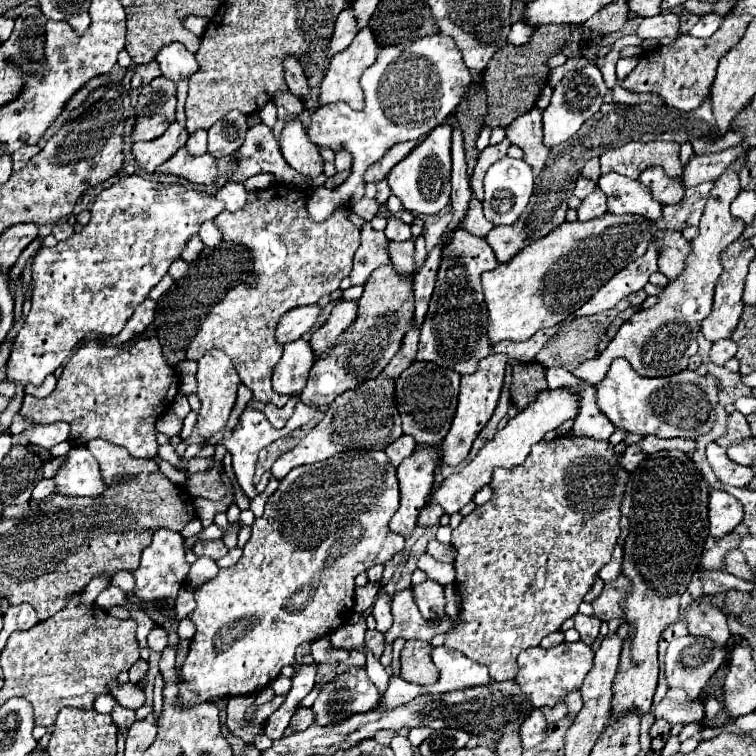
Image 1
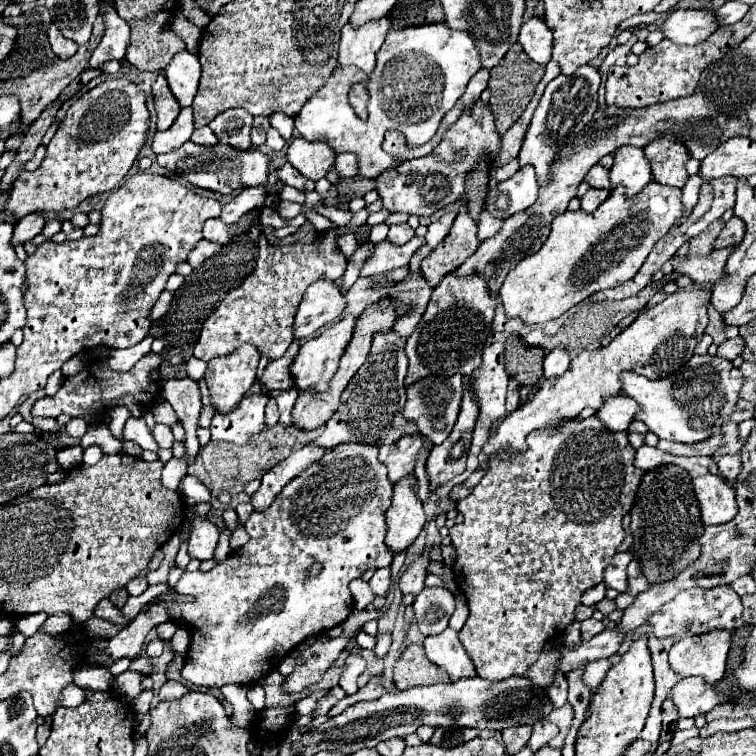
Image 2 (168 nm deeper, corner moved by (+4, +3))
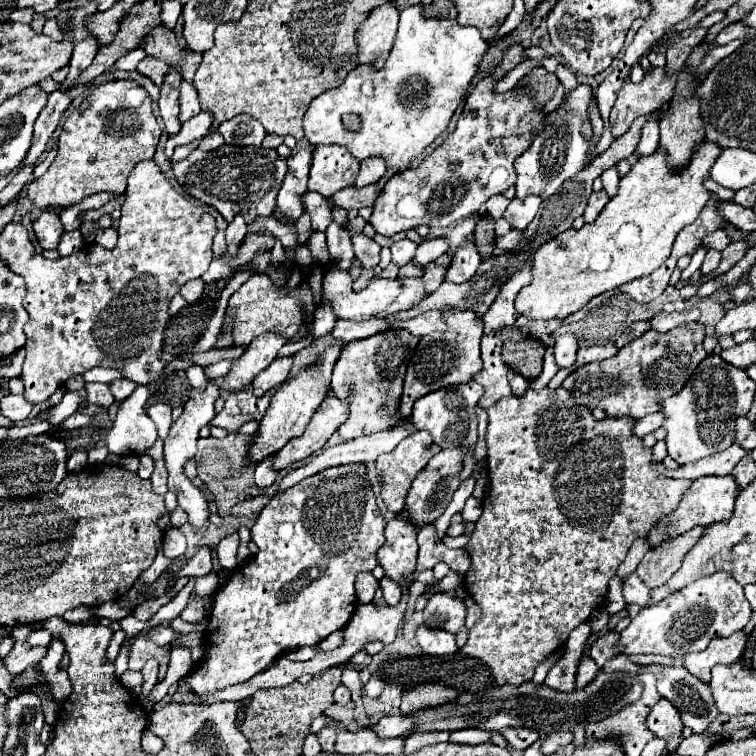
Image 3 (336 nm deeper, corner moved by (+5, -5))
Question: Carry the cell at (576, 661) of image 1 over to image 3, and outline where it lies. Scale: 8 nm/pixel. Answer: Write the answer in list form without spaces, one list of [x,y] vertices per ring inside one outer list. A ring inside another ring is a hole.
[[[725,572],[711,574],[695,580],[677,594],[667,596],[655,606],[641,608],[631,624],[619,634],[615,652],[661,656],[685,656],[689,652],[701,652],[713,638],[727,638],[733,632],[743,630],[749,618],[751,608],[743,596],[743,586],[731,580],[731,576]]]

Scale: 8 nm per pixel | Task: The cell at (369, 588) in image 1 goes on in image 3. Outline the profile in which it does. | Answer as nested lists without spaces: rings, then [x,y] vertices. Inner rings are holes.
[[[361,572],[355,580],[355,590],[357,590],[357,600],[359,604],[369,604],[379,588],[379,580],[371,572]]]

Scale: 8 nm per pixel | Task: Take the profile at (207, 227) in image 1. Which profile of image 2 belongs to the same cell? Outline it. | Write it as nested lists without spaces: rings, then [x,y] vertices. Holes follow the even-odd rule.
[[[216,218],[206,220],[206,222],[204,222],[204,238],[206,238],[206,240],[210,240],[210,242],[228,244],[228,242],[232,240],[232,236],[228,234],[228,230],[230,230],[230,228],[232,228],[232,226],[224,224],[222,220],[216,220]]]

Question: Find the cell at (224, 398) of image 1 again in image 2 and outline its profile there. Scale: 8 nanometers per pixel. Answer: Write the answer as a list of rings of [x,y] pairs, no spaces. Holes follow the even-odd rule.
[[[244,342],[232,354],[212,358],[206,370],[206,384],[210,388],[212,406],[218,412],[230,412],[256,380],[260,350]]]

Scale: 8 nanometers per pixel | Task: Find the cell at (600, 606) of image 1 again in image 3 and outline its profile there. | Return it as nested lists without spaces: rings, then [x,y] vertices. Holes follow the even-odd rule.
[[[693,528],[681,536],[677,536],[675,540],[665,542],[663,546],[651,548],[643,560],[639,562],[635,574],[649,586],[649,588],[659,588],[663,586],[681,566],[685,554],[689,552],[691,546],[695,546],[695,542],[703,536],[705,528]]]

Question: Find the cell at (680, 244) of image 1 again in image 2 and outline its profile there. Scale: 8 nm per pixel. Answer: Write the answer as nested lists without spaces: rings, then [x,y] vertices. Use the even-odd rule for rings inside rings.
[[[736,246],[722,248],[720,252],[710,252],[708,256],[694,256],[694,258],[672,258],[674,272],[686,274],[694,280],[696,286],[702,284],[716,284],[726,274],[726,260],[734,252]]]

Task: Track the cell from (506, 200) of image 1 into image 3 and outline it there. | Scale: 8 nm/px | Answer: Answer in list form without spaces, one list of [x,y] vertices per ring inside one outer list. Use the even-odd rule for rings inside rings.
[[[527,196],[525,200],[513,198],[503,214],[503,218],[511,224],[511,228],[515,230],[525,230],[527,224],[535,218],[537,210],[541,206],[541,198],[539,196]]]

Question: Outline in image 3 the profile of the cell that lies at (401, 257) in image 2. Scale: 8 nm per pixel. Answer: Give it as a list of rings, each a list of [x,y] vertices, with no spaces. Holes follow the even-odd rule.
[[[443,238],[425,240],[425,242],[421,242],[421,244],[419,244],[417,254],[415,254],[415,258],[413,258],[411,262],[413,262],[413,264],[417,264],[417,266],[425,266],[427,262],[431,262],[431,260],[439,258],[441,254],[445,254],[445,250],[447,250],[447,244],[443,242]]]

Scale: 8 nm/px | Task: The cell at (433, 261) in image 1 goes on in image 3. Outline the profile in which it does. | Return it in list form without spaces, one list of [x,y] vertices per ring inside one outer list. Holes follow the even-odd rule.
[[[465,240],[451,256],[451,264],[447,266],[447,276],[445,280],[455,282],[455,284],[463,284],[467,282],[475,272],[477,266],[481,262],[481,256],[475,248],[475,244],[471,240]]]

